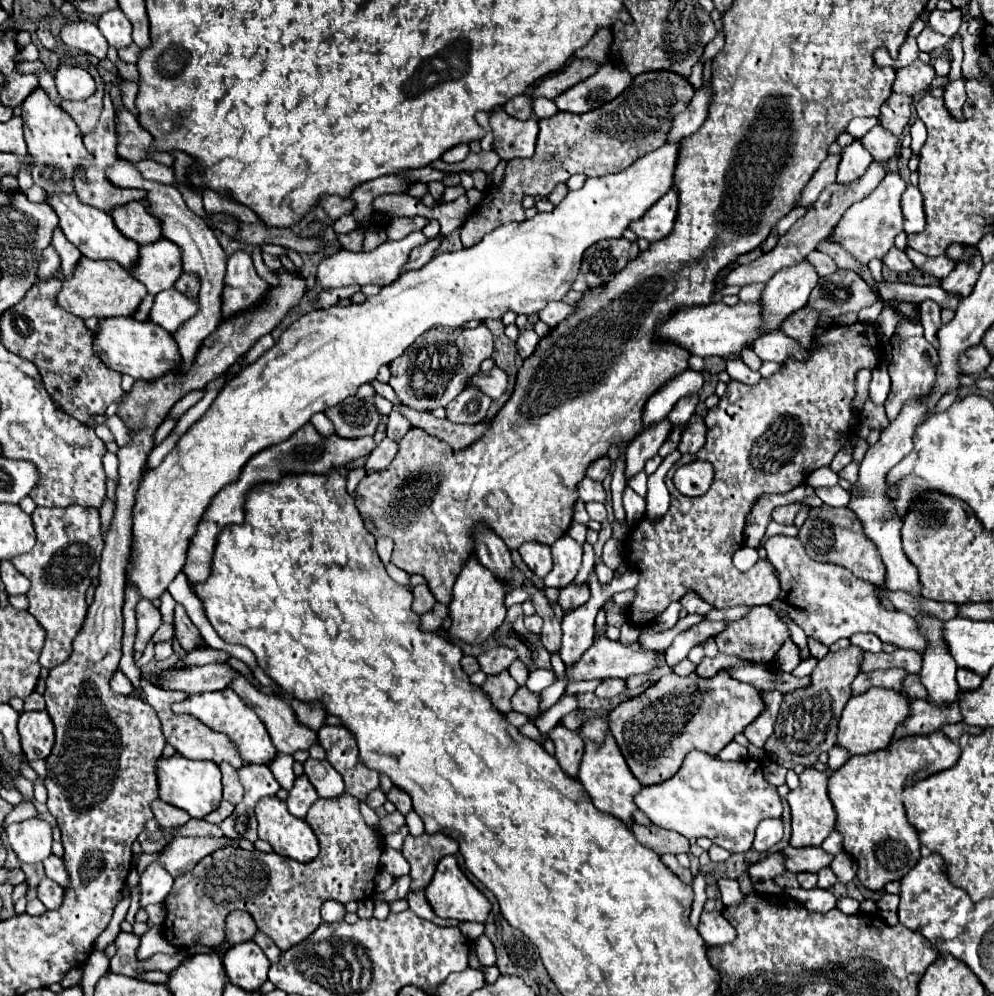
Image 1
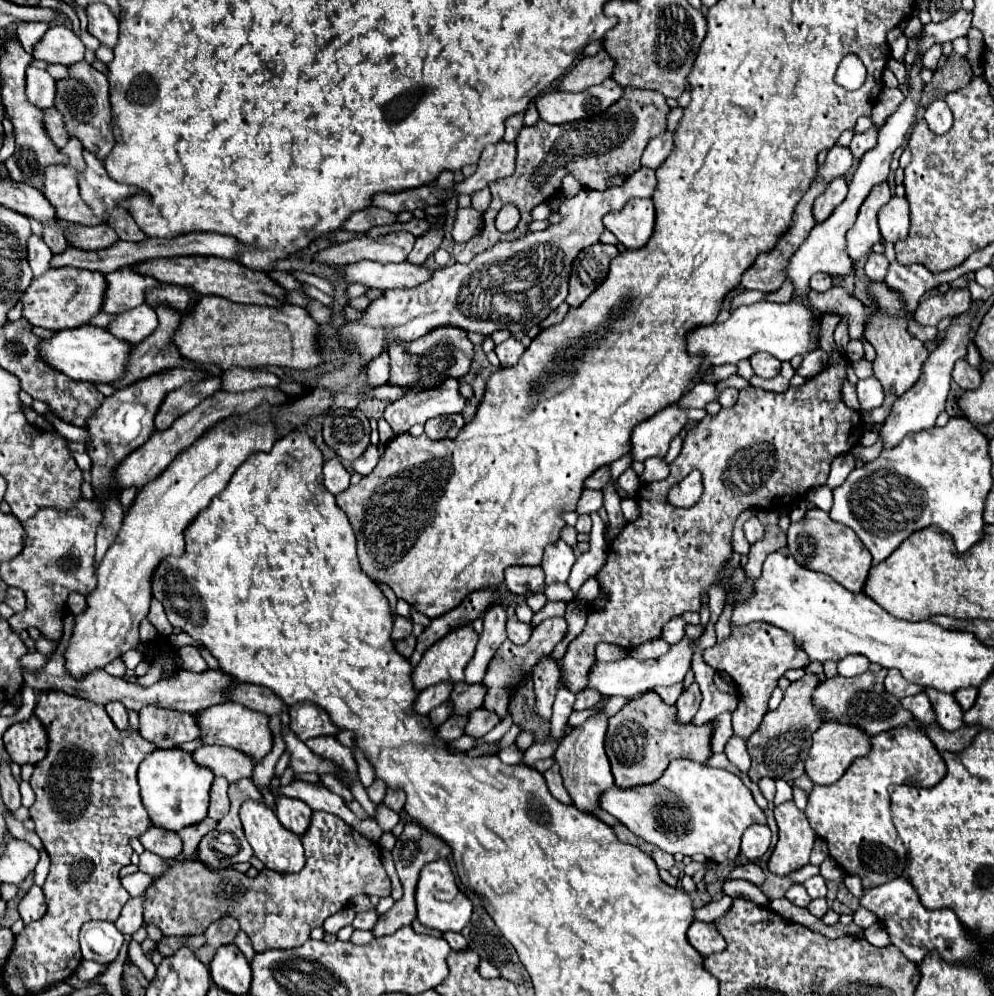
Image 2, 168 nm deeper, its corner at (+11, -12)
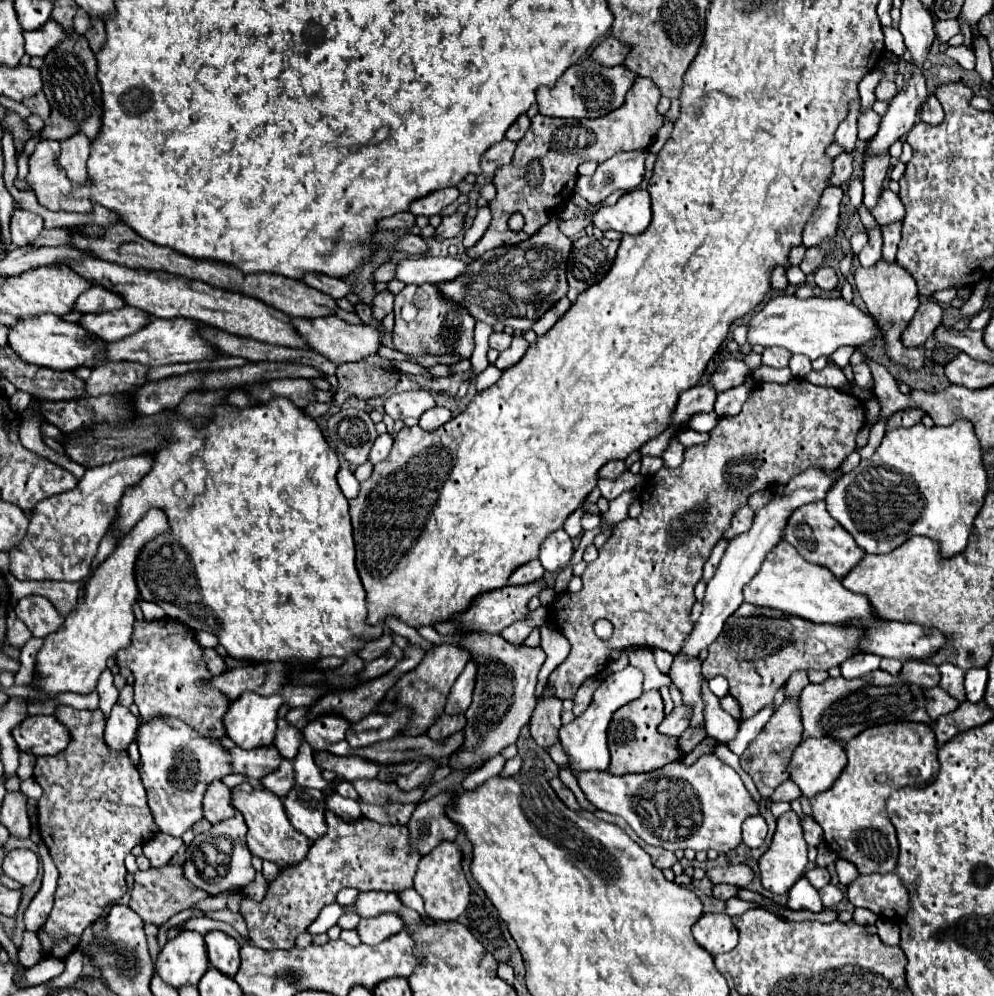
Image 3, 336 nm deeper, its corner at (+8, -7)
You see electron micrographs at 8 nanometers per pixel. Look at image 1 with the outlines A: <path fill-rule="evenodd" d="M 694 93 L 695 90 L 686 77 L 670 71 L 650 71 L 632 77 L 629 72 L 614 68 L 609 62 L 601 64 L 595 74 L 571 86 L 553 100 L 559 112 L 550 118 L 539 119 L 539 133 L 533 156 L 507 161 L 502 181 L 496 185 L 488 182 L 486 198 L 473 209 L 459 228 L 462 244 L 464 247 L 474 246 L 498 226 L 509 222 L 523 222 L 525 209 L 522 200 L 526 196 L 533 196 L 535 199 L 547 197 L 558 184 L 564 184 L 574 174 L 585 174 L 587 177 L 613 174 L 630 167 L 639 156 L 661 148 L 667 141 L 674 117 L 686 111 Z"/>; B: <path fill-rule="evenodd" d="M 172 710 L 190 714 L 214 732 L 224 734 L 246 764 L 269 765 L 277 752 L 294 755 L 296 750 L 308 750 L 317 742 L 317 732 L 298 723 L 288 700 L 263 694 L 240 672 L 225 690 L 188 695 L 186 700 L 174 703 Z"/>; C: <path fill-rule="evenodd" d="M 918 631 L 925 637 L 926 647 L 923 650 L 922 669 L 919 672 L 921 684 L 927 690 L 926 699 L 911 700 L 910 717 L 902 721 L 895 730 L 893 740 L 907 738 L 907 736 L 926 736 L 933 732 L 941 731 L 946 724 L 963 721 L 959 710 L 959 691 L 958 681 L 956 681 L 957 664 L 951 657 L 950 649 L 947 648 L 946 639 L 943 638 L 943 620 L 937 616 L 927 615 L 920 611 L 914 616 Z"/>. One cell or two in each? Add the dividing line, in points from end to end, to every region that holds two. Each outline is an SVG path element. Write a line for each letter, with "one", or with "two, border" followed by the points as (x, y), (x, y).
A: two, border (633, 77), (630, 83), (616, 97), (593, 109), (584, 113), (559, 111)
B: two, border (229, 688), (233, 689), (253, 709), (264, 724), (277, 751)
C: two, border (926, 699), (934, 706), (942, 708), (957, 702)

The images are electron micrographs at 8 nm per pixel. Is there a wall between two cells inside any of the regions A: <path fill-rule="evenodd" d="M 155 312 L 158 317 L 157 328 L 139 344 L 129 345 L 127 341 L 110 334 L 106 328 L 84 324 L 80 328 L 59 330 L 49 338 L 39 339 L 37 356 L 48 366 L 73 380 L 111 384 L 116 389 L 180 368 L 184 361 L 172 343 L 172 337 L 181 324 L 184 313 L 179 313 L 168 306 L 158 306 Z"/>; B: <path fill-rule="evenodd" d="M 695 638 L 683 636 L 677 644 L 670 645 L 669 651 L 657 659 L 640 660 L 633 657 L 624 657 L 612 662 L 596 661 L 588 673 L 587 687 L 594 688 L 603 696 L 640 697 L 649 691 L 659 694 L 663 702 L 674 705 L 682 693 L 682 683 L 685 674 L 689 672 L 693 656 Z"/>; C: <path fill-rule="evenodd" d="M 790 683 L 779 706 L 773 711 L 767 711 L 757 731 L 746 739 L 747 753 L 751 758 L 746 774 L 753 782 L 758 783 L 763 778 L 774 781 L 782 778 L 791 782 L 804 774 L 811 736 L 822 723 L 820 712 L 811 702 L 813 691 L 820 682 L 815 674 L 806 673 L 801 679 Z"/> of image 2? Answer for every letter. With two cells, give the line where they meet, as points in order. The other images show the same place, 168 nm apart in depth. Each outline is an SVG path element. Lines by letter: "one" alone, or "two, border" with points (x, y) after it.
A: two, border (130, 345), (129, 356), (125, 361), (125, 372), (111, 384)
B: two, border (681, 683), (659, 685), (654, 690)
C: one

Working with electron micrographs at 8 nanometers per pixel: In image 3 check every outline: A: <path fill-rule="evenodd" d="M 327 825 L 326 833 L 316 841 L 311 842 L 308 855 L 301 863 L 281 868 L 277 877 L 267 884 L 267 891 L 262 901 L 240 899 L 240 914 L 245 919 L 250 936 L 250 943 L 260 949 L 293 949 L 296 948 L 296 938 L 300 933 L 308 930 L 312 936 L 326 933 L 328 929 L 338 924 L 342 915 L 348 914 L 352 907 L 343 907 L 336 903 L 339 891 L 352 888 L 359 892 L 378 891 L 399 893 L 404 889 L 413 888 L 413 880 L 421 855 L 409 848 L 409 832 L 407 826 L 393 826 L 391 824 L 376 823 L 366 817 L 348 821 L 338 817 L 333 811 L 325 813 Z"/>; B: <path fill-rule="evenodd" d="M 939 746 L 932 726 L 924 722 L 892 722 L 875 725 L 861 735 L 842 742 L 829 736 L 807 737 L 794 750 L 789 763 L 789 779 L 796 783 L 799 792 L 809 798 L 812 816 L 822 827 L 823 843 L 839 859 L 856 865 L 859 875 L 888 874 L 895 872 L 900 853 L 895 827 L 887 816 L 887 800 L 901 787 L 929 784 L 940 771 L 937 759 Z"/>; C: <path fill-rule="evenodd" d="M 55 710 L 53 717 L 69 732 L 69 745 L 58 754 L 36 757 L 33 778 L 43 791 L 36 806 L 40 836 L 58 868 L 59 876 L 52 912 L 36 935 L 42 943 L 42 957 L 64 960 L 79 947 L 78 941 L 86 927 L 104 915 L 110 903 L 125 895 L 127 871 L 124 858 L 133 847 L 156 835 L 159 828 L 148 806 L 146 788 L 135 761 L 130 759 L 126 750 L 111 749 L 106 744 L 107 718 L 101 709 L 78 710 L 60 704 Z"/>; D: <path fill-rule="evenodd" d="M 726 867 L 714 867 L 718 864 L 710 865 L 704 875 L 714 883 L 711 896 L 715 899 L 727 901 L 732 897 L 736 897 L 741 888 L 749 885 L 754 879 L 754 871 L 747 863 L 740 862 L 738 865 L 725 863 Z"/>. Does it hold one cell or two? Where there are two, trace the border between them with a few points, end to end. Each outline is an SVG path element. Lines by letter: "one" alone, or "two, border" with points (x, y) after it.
A: two, border (335, 902), (330, 902), (307, 927), (308, 929)
B: two, border (845, 742), (847, 762), (841, 773), (825, 790), (817, 792), (809, 798)
C: one
D: two, border (715, 884), (729, 883), (735, 884), (740, 888)

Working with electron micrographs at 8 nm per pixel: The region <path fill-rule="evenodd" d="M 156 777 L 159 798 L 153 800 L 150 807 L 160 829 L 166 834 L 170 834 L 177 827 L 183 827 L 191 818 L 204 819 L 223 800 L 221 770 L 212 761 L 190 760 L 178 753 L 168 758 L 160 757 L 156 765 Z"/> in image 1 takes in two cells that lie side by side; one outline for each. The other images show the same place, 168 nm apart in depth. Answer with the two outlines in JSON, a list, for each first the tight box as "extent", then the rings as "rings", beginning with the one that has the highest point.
[{"extent":[156,753,223,819],"rings":[[[178,753],[168,758],[160,757],[156,765],[156,777],[158,779],[159,798],[167,804],[172,804],[172,806],[188,812],[191,818],[204,819],[207,814],[218,808],[220,801],[223,800],[221,770],[219,765],[212,761],[190,760]]]},{"extent":[150,798,191,834],"rings":[[[161,798],[153,800],[150,803],[150,807],[160,829],[163,829],[166,834],[170,834],[177,827],[183,827],[183,824],[191,820],[188,812],[176,808],[172,804],[167,804]]]}]

